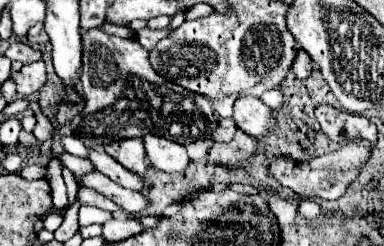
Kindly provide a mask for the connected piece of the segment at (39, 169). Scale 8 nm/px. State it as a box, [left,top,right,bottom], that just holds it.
[19,165,46,181]

